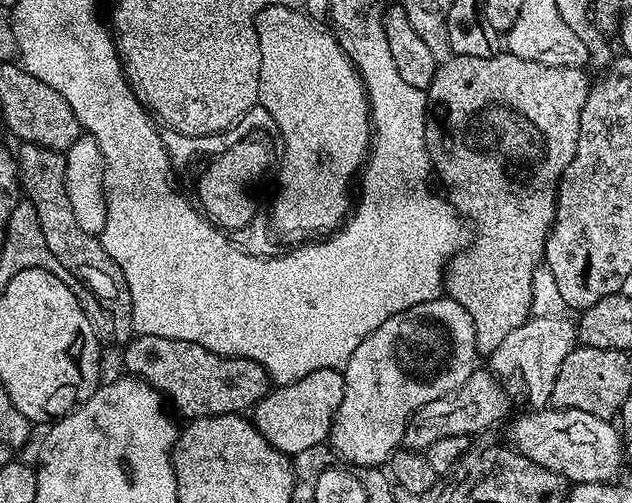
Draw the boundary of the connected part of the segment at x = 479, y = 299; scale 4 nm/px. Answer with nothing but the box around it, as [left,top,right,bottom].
[425,50,589,354]

